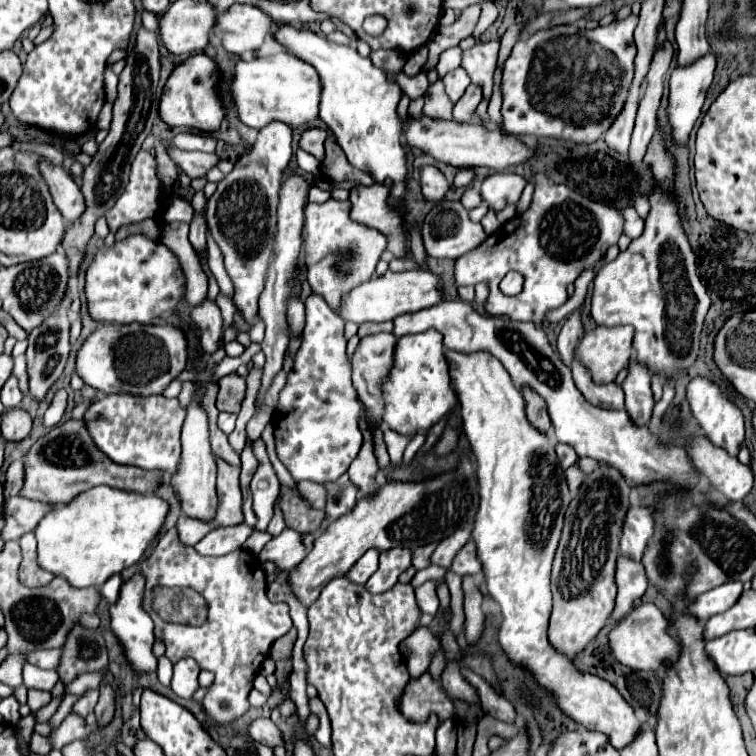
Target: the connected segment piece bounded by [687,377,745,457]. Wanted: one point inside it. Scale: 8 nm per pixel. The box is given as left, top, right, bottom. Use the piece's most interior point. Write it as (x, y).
(723, 423)

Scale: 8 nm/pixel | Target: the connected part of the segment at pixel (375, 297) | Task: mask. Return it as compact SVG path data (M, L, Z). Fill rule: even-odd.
M387 271L383 275L373 275L369 281L363 285L357 285L351 289L351 293L343 295L341 307L339 307L339 317L343 321L353 321L353 323L365 323L365 321L391 321L403 313L413 313L419 309L433 307L435 303L441 301L441 279L439 275L431 271L401 271L393 273Z

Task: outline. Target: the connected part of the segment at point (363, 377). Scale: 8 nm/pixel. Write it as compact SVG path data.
M373 333L367 335L359 341L359 347L355 349L351 361L353 361L353 385L359 393L361 403L365 405L365 423L367 429L373 435L373 425L383 425L383 391L379 389L379 385L383 385L383 381L387 381L387 371L391 371L393 365L393 351L395 351L395 341L397 337L393 333Z

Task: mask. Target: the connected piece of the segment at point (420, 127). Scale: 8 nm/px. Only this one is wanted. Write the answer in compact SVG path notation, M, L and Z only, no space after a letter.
M421 115L419 119L411 117L403 121L403 135L409 147L417 147L423 153L431 155L437 161L449 163L453 167L491 167L495 171L503 171L509 165L521 165L535 157L535 149L523 145L513 135L503 135L493 129L485 129L483 125L475 123L457 123L457 121L445 121L445 119L433 119L427 115Z

